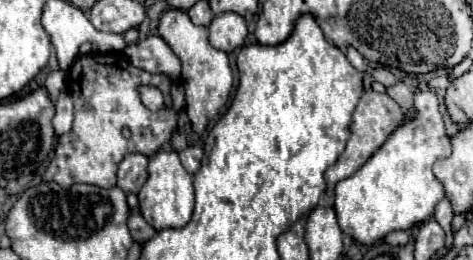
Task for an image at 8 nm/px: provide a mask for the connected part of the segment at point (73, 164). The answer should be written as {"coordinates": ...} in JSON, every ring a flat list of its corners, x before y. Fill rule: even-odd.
{"coordinates":[[124,53,108,55,84,55,66,75,66,89,74,97,74,125,68,133,58,137,54,159,42,179,54,181,62,187,74,183,98,185,110,189,116,185,118,163,132,153,152,157,176,131,178,111,172,107,170,79,166,75,150,75,132,67],[136,85,154,85,164,93,164,109,150,111,142,105],[128,127,132,137,124,139,122,129]]}

